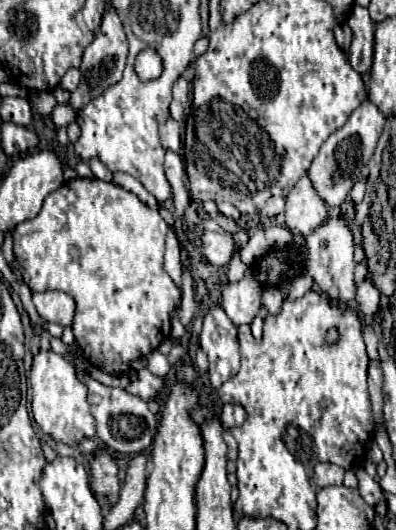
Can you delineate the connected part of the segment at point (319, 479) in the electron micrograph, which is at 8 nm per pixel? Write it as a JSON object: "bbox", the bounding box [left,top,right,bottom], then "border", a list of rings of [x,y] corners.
{"bbox":[314,462,344,488],"border":[[[318,462],[314,466],[314,484],[318,488],[324,488],[324,486],[332,486],[332,484],[342,484],[342,478],[344,478],[344,468],[336,466],[336,464],[330,464],[330,462]]]}

